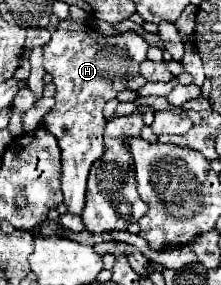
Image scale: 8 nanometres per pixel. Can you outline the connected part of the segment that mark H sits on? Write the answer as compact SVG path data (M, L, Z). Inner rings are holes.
M72 19L60 21L56 31L52 33L52 39L44 45L44 69L54 77L56 85L56 105L54 109L44 117L44 127L58 139L58 147L62 151L62 193L64 193L64 203L68 205L68 211L74 215L82 213L84 201L86 201L86 179L92 163L102 157L104 153L104 143L102 143L102 131L106 127L104 119L104 105L114 99L120 91L126 89L126 81L134 75L138 75L140 63L146 59L148 43L136 35L134 31L126 31L122 35L106 37L96 33L94 29L88 29L86 25L78 25Z

